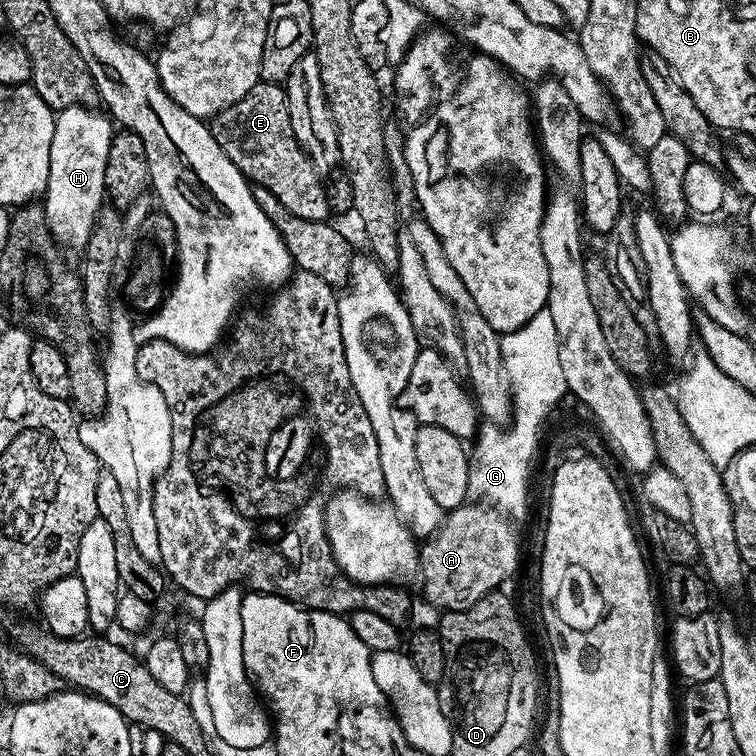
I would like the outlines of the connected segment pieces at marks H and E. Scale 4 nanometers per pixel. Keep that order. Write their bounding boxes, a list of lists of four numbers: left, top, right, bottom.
[[42,104,114,250],[210,83,329,219]]

